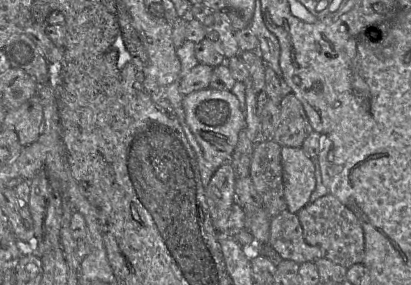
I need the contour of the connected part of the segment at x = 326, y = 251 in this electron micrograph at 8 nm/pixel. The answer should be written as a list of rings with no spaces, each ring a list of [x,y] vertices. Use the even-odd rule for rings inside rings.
[[[331,193],[309,203],[298,213],[304,239],[311,245],[319,247],[324,258],[345,268],[356,263],[363,263],[365,257],[365,234],[357,215]]]

